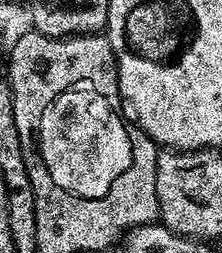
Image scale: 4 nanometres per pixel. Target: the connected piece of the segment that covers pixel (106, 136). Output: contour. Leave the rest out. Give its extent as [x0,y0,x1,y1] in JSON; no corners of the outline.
[38,97,132,199]

